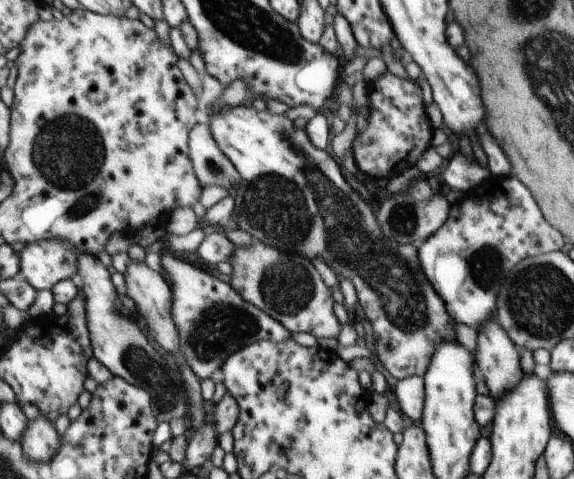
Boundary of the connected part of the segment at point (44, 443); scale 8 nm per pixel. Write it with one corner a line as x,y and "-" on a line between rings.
45,415
30,421
23,441
25,455
29,460
41,463
50,462
61,449
62,443
55,424

